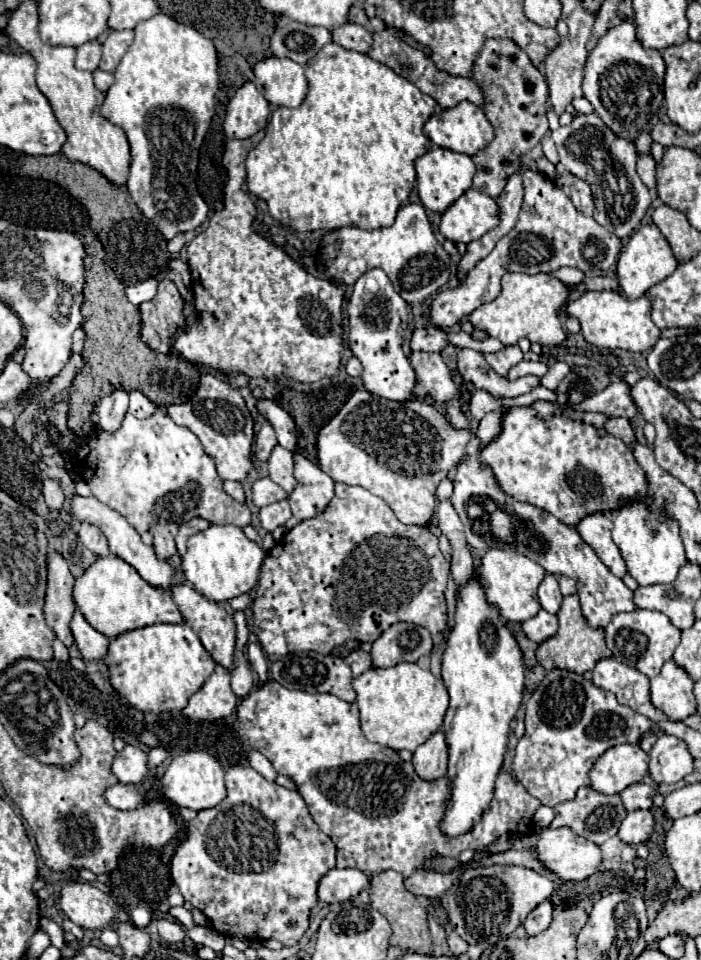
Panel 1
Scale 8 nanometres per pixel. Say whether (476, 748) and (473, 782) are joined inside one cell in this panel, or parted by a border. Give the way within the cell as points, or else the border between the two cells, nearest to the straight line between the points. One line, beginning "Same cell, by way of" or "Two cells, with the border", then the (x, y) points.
Same cell, by way of (473, 766)

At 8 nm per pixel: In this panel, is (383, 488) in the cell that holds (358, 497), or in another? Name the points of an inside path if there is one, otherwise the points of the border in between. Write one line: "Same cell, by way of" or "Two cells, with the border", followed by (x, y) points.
Two cells, with the border (335, 483), (341, 482), (342, 484), (362, 486), (362, 488), (366, 488), (374, 496), (385, 500), (400, 522), (428, 527)

